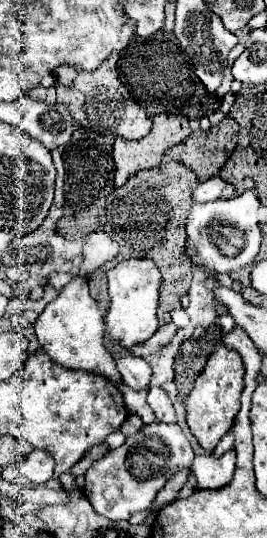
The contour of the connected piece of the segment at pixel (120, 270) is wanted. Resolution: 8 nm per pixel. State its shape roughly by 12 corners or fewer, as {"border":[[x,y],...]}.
{"border":[[132,258],[108,270],[106,334],[126,348],[158,328],[162,274]]}

